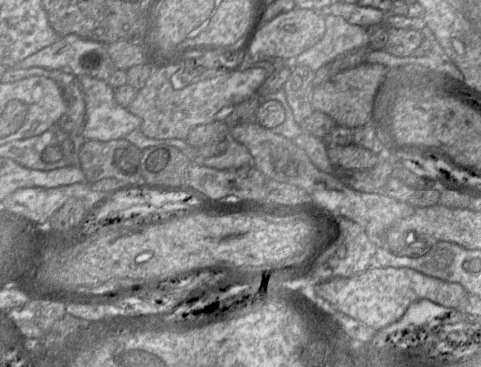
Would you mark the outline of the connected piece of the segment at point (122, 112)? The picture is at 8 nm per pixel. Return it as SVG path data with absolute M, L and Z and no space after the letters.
M89 75L77 77L85 99L82 136L86 140L119 139L140 128L141 118L130 113L115 100L114 88L108 81Z

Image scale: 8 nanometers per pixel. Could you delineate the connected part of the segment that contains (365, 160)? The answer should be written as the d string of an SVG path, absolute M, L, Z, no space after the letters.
M355 144L328 145L328 158L334 167L365 170L378 163L378 155Z

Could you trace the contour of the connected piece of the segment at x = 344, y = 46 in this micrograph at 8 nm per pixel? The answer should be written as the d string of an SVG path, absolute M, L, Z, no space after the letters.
M324 15L324 20L325 34L322 39L298 55L292 61L294 65L306 66L316 72L345 52L369 46L367 28L350 24L342 17L335 15Z

